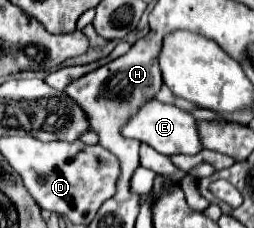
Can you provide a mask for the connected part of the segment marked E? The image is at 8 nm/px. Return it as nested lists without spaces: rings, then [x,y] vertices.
[[[155,98],[147,100],[121,128],[121,134],[125,138],[139,140],[141,144],[151,146],[163,156],[173,156],[173,154],[199,154],[201,152],[201,142],[195,126],[195,118],[187,114],[185,110],[173,106],[173,104],[163,104]]]

